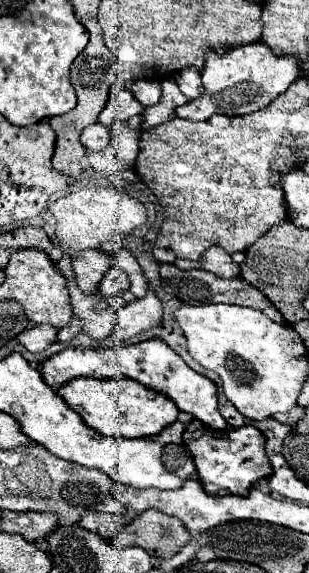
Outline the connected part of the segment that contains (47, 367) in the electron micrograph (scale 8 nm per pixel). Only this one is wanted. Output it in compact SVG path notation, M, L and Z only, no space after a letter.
M154 338L140 344L132 344L126 348L94 348L94 350L80 350L80 348L66 348L58 354L54 354L50 360L42 362L42 378L50 388L60 388L66 382L90 376L90 378L130 378L144 386L150 386L156 392L166 394L182 412L192 414L202 424L224 430L226 420L218 412L218 398L216 398L216 386L206 376L200 376L194 372L172 348L168 348L166 342Z

